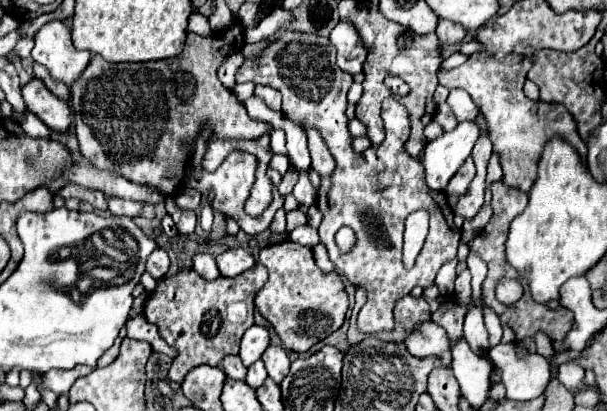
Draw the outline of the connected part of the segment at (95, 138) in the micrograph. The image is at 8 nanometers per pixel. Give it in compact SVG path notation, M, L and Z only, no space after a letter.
M234 18L232 26L228 30L224 30L226 34L220 34L218 38L204 38L204 36L198 36L198 34L192 34L188 32L188 38L186 38L186 46L182 50L180 56L176 58L170 58L170 60L162 60L162 62L140 62L140 64L110 64L106 62L104 58L100 56L92 56L90 64L86 66L86 70L80 74L80 78L70 86L70 104L72 104L72 110L74 110L74 132L76 132L76 138L78 138L78 144L80 144L80 152L86 160L90 160L90 164L94 164L96 168L100 170L110 170L110 172L116 172L116 174L122 174L126 180L130 182L136 182L136 184L148 184L148 186L154 186L158 188L164 196L176 196L182 188L184 188L184 176L186 176L186 170L188 170L188 160L190 156L186 156L184 152L184 146L192 140L192 136L196 136L198 130L204 130L206 126L210 126L216 134L220 134L220 138L260 138L262 134L270 134L272 132L272 126L266 124L266 122L260 122L260 120L252 120L248 114L246 114L246 108L244 104L234 96L232 90L224 88L222 82L218 80L216 76L216 70L220 66L220 62L230 54L234 52L240 44L244 44L244 30L242 26L238 24L238 18Z

